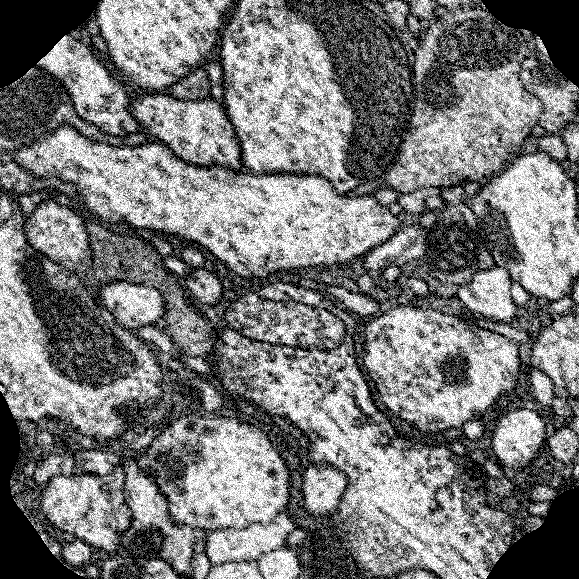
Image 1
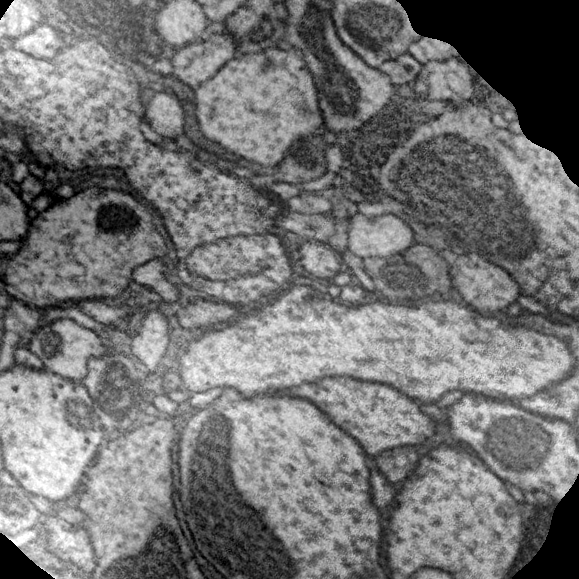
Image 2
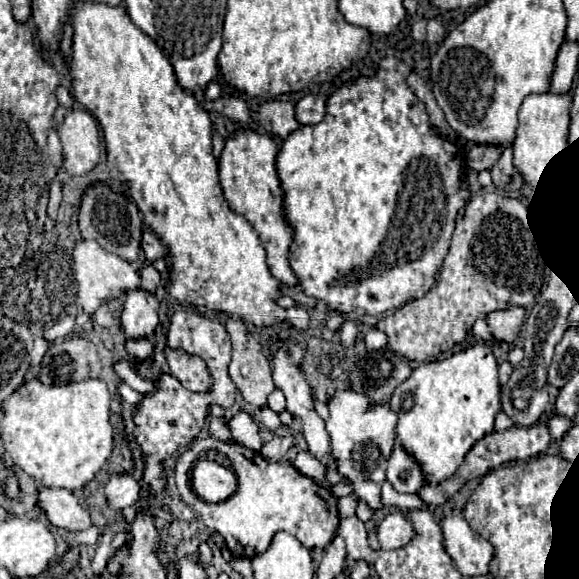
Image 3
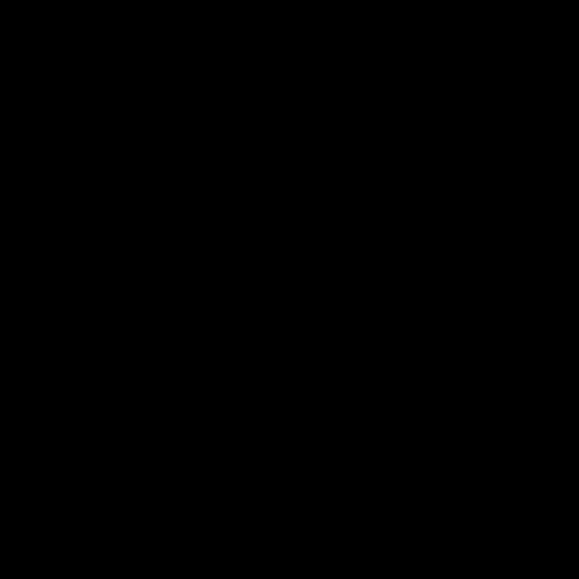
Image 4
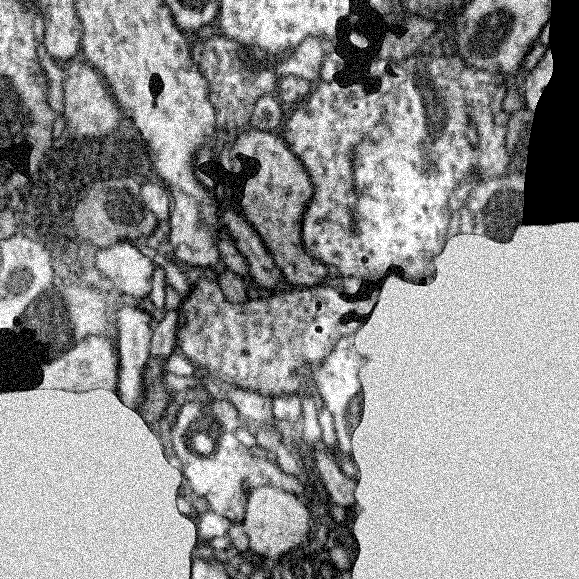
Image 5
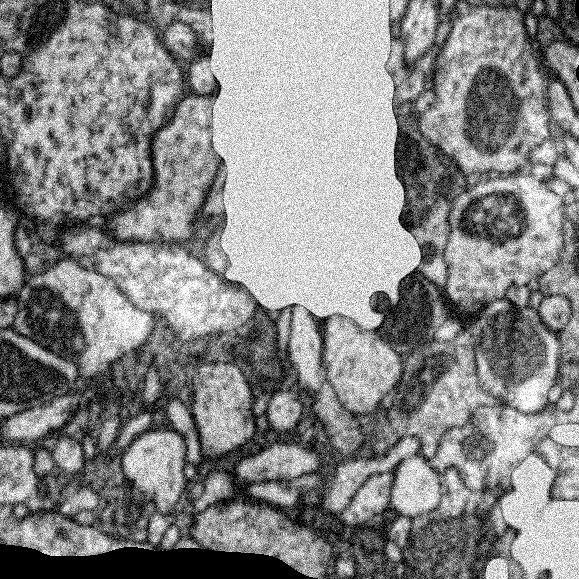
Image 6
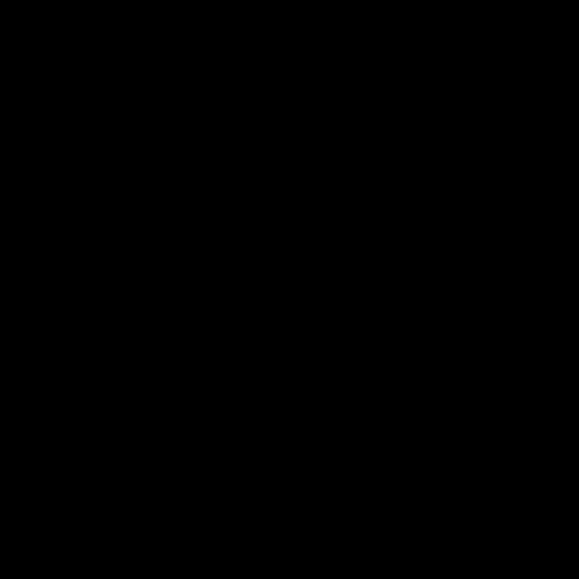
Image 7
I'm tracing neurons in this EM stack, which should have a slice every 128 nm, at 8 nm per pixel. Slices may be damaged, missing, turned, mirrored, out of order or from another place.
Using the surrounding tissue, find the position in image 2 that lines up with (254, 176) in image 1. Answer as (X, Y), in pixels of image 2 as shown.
(318, 392)

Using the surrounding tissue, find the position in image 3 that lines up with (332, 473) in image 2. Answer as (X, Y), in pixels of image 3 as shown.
(312, 161)

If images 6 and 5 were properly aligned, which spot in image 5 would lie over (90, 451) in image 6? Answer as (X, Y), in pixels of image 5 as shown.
(336, 511)

